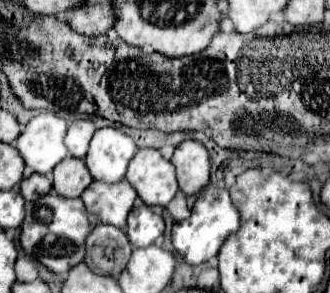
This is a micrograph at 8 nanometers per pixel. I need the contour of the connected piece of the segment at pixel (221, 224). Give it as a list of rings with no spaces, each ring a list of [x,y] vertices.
[[[206,188],[198,198],[196,204],[192,206],[192,212],[186,220],[176,222],[172,228],[172,246],[176,252],[184,258],[186,264],[198,266],[214,258],[228,238],[228,234],[236,232],[240,226],[240,214],[234,208],[228,190],[216,190],[216,188]]]

